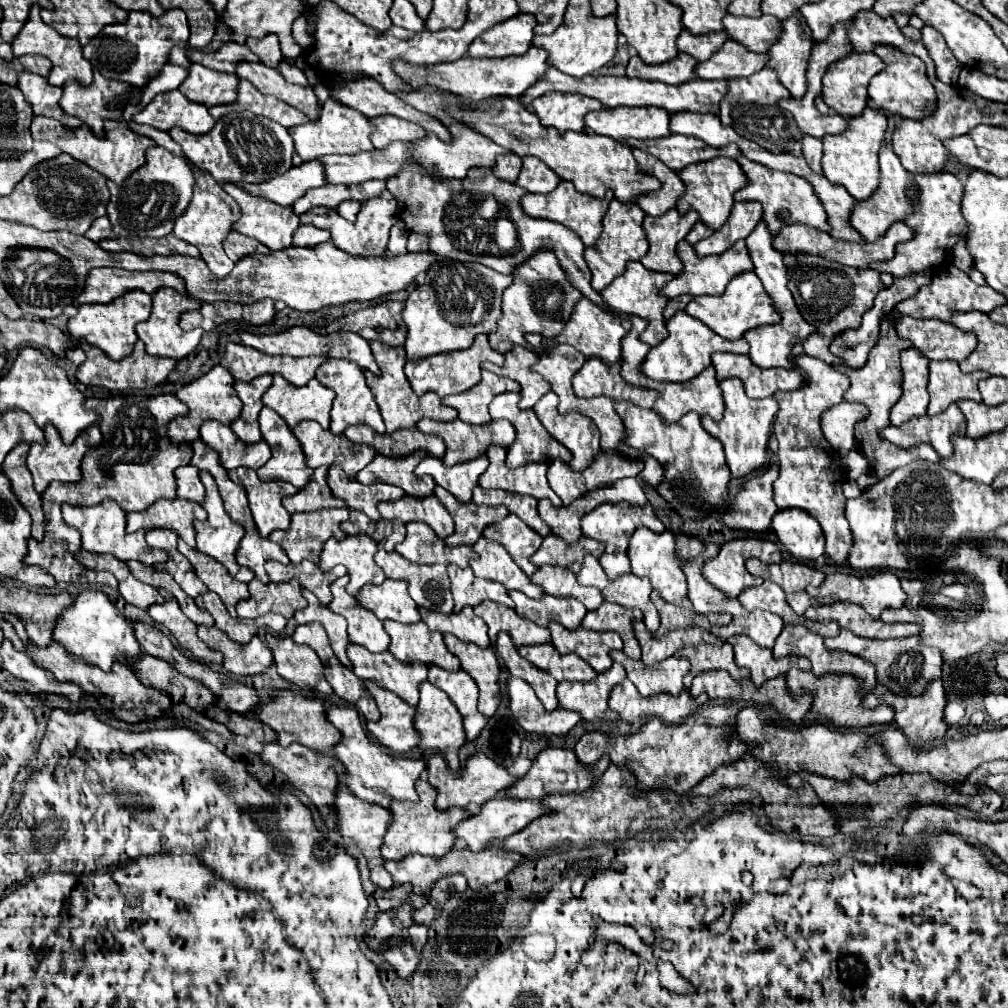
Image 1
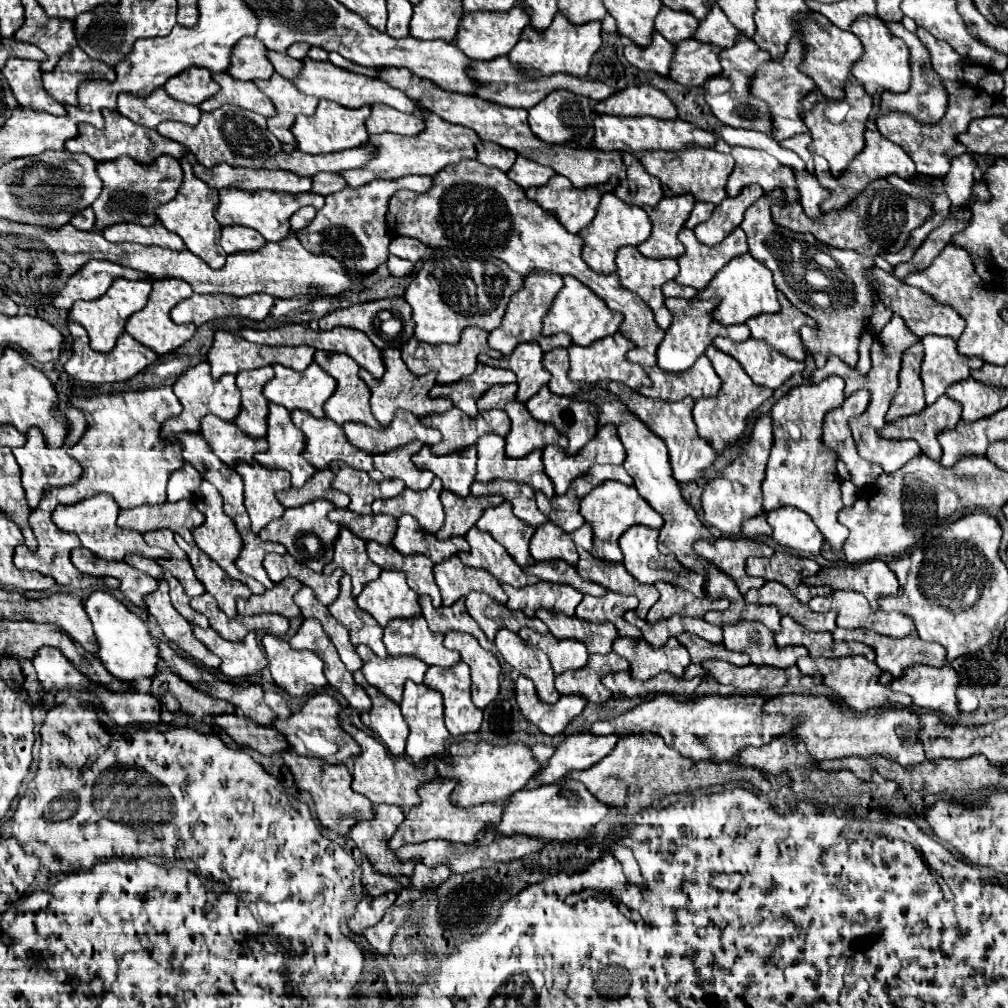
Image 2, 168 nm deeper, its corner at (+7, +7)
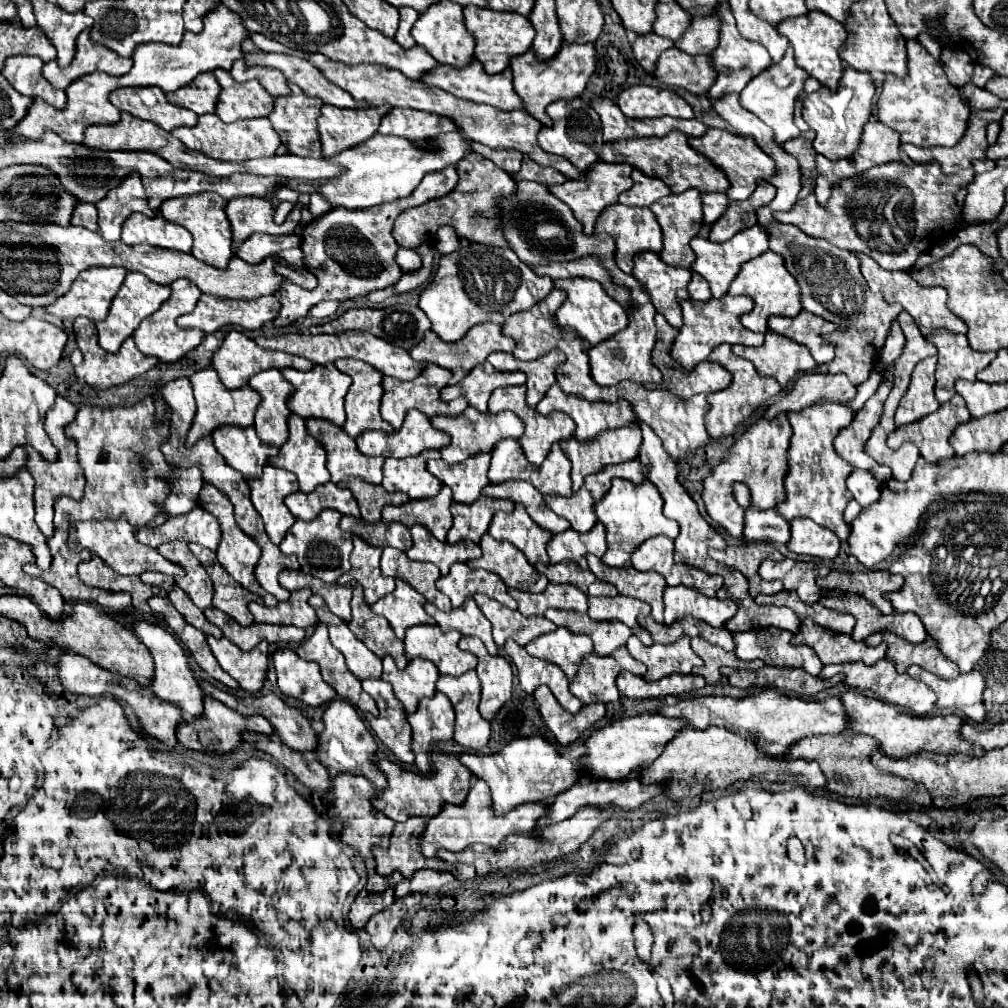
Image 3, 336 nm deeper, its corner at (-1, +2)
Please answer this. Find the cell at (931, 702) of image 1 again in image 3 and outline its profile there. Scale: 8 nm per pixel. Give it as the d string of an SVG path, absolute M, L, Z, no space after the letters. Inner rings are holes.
M976 670L968 674L960 674L956 680L942 680L930 672L922 674L922 682L928 684L938 696L936 708L950 710L970 722L982 722L986 718L986 708L982 700L982 692L986 688L984 676Z

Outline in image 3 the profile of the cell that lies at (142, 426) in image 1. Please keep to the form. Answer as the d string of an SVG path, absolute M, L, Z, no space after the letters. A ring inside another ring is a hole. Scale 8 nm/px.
M146 396L142 402L130 408L92 408L80 406L76 420L68 426L68 438L72 438L78 446L78 460L86 474L86 490L84 498L75 501L70 497L60 497L54 505L54 536L48 540L52 552L50 570L40 570L36 564L26 564L24 572L28 576L42 578L50 586L58 588L66 602L90 602L102 608L110 608L114 612L128 612L132 608L130 596L126 592L110 594L106 590L94 590L84 586L78 580L78 564L90 560L90 552L74 552L68 546L68 531L74 521L104 520L104 518L126 518L132 526L146 526L152 518L162 514L162 504L168 494L166 476L174 470L164 460L160 452L160 444L168 438L170 426L170 410L166 420L156 424L154 420L154 400ZM90 502L90 503L89 503ZM92 504L92 507L91 507Z

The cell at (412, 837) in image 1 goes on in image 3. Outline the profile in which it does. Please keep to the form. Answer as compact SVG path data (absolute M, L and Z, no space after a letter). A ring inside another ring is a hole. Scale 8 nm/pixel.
M476 780L462 806L452 806L452 804L444 806L444 810L438 816L428 820L428 826L422 836L422 844L420 844L422 854L426 858L434 858L440 848L450 850L450 852L462 852L476 842L496 848L500 844L500 840L504 840L510 834L532 834L532 830L536 828L536 822L546 812L548 812L546 802L542 802L542 804L530 802L530 804L520 804L520 806L512 808L510 812L496 816L496 812L492 810L492 798L490 798L490 790L488 790L486 782Z

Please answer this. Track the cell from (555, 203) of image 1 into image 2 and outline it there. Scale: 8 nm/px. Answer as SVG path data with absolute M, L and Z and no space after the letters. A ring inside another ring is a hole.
M554 175L546 185L530 187L526 197L556 215L570 233L580 233L596 217L596 207L604 191L604 187L576 189L566 177Z

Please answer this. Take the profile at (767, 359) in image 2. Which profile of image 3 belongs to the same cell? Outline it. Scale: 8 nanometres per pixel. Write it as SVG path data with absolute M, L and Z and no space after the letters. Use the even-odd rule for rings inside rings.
M772 330L766 332L766 340L758 348L748 346L732 346L734 354L750 360L758 374L774 376L782 388L802 372L810 372L816 368L816 360L804 344L792 342Z

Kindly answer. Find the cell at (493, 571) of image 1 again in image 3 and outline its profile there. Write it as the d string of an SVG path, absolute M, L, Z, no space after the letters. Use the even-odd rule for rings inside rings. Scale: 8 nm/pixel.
M484 534L480 540L482 558L468 562L472 568L484 568L498 574L508 588L524 592L544 592L548 578L540 574L534 566L528 564L526 556L506 540L494 540L490 534Z

